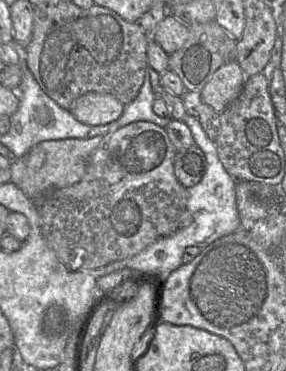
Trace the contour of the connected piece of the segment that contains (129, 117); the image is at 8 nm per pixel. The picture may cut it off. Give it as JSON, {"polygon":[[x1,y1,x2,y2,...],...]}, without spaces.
{"polygon":[[148,64,145,72,143,85,137,97,129,104,124,106,122,115,116,121,105,125,92,126,87,138,95,136,105,136,117,129,137,121,152,122,162,128,165,128,172,118,159,117,153,112,153,102,156,98,151,83,148,71]]}

